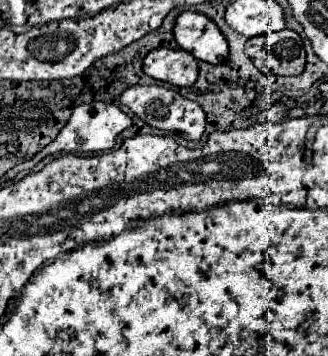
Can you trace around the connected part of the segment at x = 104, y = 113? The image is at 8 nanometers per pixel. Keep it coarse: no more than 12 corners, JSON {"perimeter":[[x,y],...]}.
{"perimeter":[[117,105],[73,109],[61,135],[27,169],[55,153],[109,151],[133,125]]}

